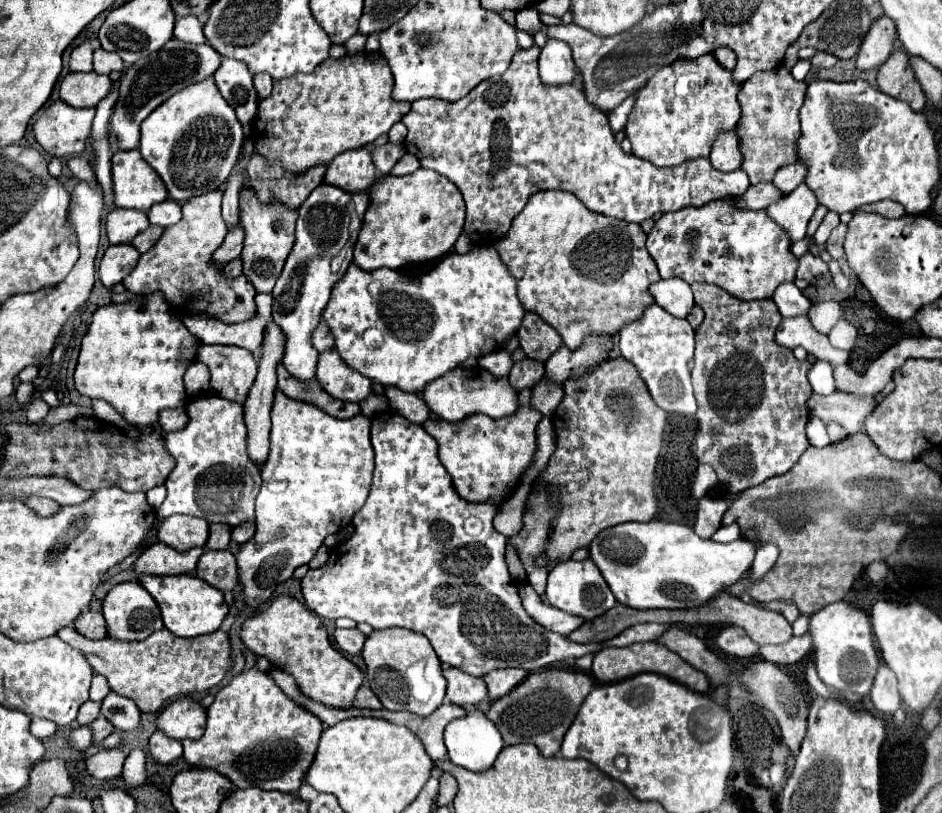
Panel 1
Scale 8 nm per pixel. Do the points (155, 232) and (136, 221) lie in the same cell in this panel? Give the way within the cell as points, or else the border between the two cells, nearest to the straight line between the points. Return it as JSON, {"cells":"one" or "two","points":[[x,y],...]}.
{"cells":"two","points":[[131,244],[132,239],[134,239],[136,235],[142,233],[142,231],[146,231],[146,229],[148,229],[148,227],[151,224]]}

